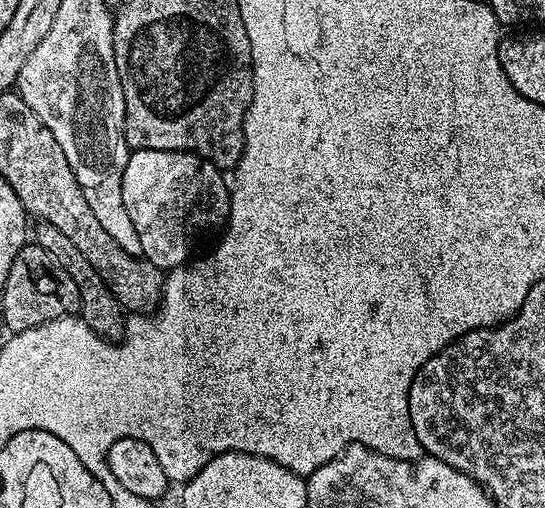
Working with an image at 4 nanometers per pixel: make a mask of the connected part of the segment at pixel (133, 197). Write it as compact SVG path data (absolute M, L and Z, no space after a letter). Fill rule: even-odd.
M134 149L127 159L127 167L123 171L123 207L127 207L127 215L131 219L131 224L135 227L135 232L139 235L141 244L141 256L153 264L154 267L162 271L168 271L186 264L194 256L193 248L197 245L197 240L204 233L209 233L212 229L220 230L226 224L229 216L229 194L231 190L224 186L224 172L212 165L207 159L203 159L197 153L183 151L151 151L150 149Z

